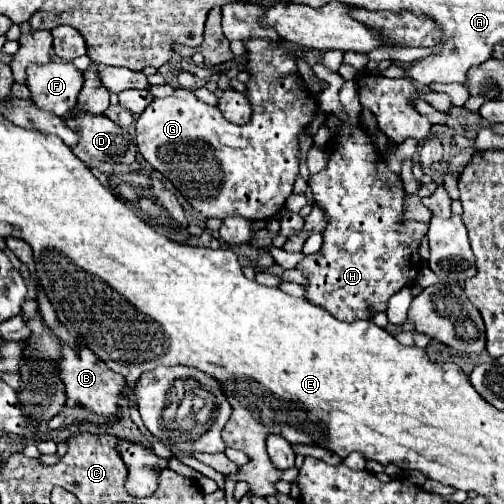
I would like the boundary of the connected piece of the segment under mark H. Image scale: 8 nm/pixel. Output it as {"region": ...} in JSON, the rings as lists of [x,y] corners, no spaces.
{"region":[[[344,82],[340,90],[340,102],[348,110],[350,120],[342,122],[342,128],[336,136],[332,136],[330,146],[330,162],[328,166],[310,178],[310,188],[314,194],[316,206],[320,206],[326,214],[326,230],[322,230],[324,244],[320,252],[306,256],[306,260],[298,262],[298,270],[306,276],[306,300],[326,308],[334,318],[344,322],[354,320],[372,320],[378,312],[386,312],[388,300],[400,292],[402,288],[414,286],[416,276],[420,272],[420,256],[418,248],[428,230],[428,224],[406,220],[402,202],[404,202],[404,186],[398,174],[394,174],[382,154],[370,144],[370,138],[360,122],[360,100],[356,82]]]}

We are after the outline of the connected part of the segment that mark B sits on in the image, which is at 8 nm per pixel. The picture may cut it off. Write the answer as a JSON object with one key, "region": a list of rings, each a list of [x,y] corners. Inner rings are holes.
{"region":[[[62,344],[62,362],[60,362],[60,376],[66,386],[68,400],[78,402],[84,408],[94,410],[96,414],[116,414],[118,412],[118,398],[124,394],[122,376],[114,374],[100,358],[96,358],[90,350],[82,348],[74,352],[68,344]]]}

